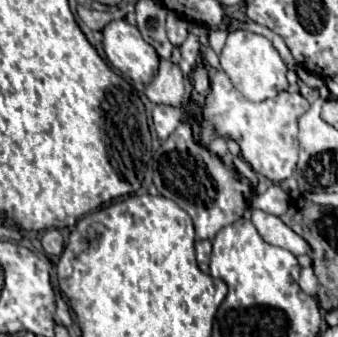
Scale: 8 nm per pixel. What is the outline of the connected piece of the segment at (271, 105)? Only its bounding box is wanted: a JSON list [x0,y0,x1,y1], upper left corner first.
[200,70,310,182]

